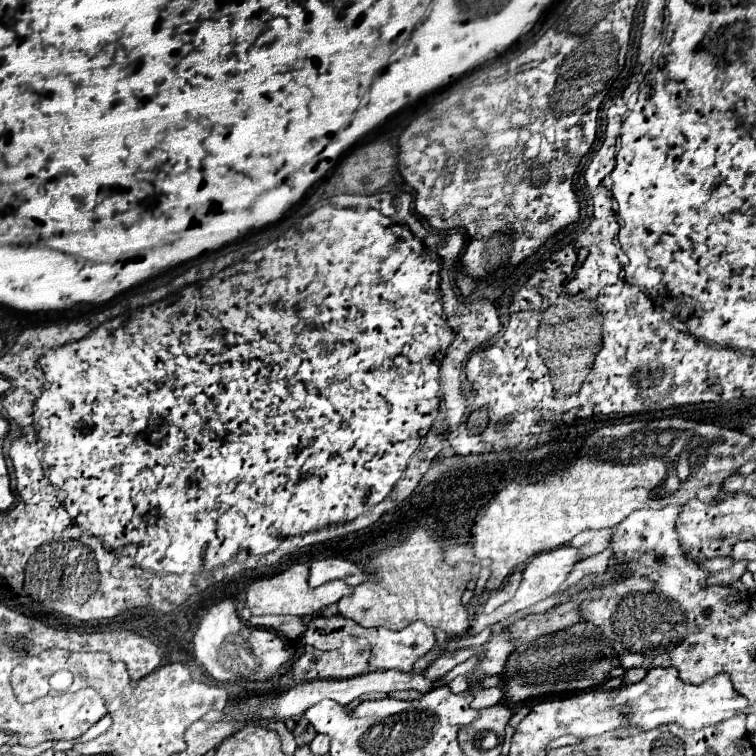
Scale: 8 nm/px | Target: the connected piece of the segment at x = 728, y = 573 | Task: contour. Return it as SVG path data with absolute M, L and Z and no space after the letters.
M738 560L738 562L734 562L734 564L732 564L730 568L726 568L726 570L710 572L710 576L706 578L706 586L710 586L710 584L724 584L724 586L728 586L728 584L734 582L734 580L740 580L740 576L744 574L746 566L748 566L748 560Z

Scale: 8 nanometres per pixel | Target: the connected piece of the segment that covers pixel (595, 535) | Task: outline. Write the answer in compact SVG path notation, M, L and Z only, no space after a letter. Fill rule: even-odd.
M614 528L582 532L582 534L578 534L570 544L576 546L576 548L580 548L582 554L592 556L592 554L598 554L598 552L602 552L602 550L608 548L610 538L612 538L612 532L614 532Z

